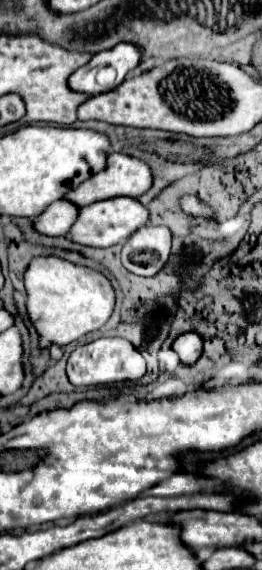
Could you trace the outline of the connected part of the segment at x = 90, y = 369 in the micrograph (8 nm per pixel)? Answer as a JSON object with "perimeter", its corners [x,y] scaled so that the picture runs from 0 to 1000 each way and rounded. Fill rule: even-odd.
{"perimeter":[[[473,593],[359,596],[328,607],[290,611],[260,628],[260,663],[282,677],[389,677],[389,674],[443,674],[443,670],[481,670],[481,667],[534,667],[550,656],[557,656],[557,632]]]}

